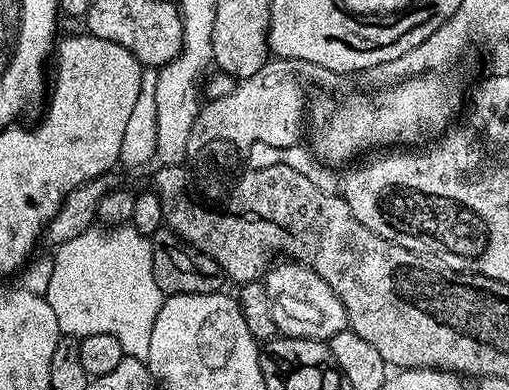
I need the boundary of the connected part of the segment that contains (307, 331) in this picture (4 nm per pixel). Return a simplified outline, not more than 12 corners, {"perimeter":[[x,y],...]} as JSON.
{"perimeter":[[276,261],[265,285],[280,335],[330,340],[348,329],[313,268]]}

